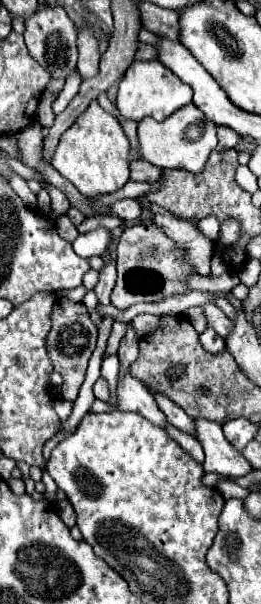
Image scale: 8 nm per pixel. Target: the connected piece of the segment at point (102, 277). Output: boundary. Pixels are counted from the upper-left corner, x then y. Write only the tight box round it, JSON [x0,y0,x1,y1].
[95,262,115,306]

